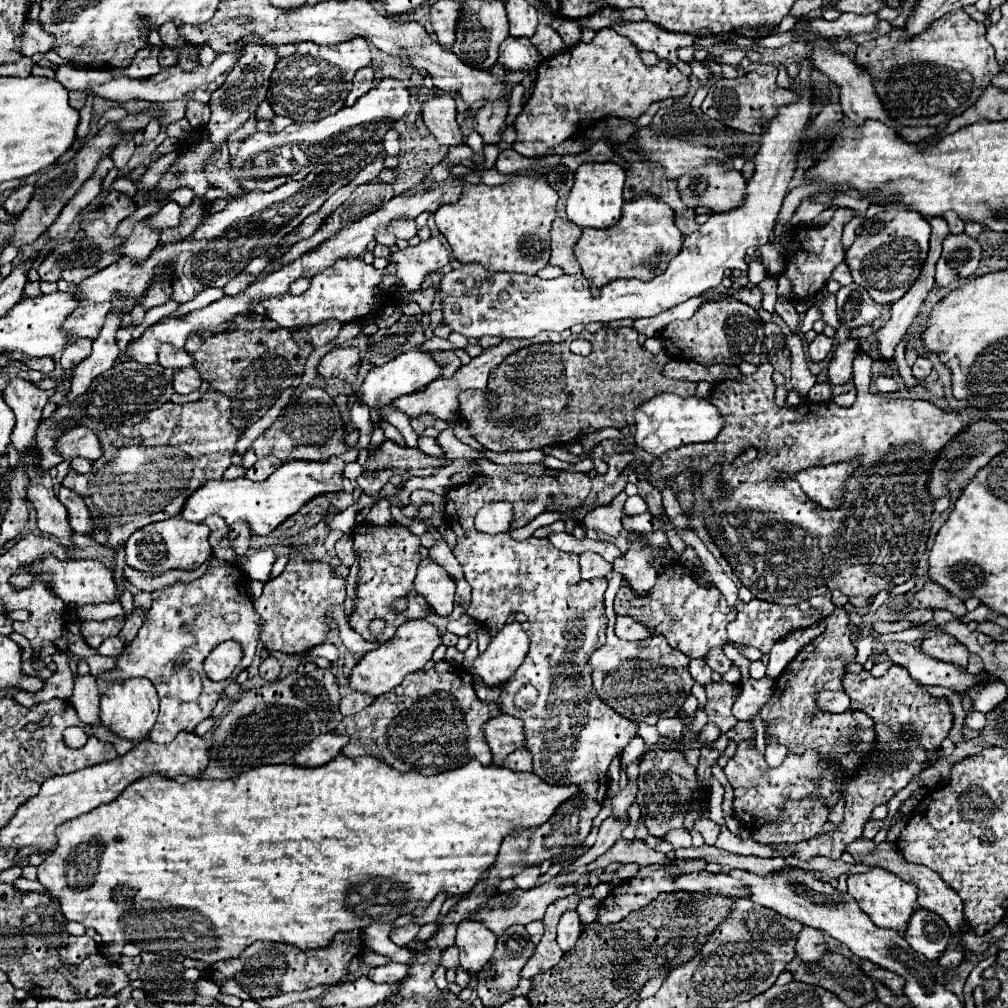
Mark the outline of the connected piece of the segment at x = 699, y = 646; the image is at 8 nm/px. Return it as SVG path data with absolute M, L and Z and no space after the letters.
M673 563L671 573L659 573L649 593L635 595L631 585L623 583L614 600L614 611L618 616L630 616L653 627L653 634L663 635L673 649L679 649L691 659L705 657L711 647L723 647L727 643L725 627L731 621L731 613L735 613L717 587L701 587L693 577L693 569L681 563Z

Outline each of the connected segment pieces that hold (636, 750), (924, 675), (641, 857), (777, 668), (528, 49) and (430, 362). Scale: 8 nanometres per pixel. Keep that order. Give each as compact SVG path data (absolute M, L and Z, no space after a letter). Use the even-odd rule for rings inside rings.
M637 734L627 745L620 756L621 763L623 765L622 771L626 772L626 768L629 763L632 763L638 759L645 749L645 743L643 739Z
M887 643L885 651L889 659L893 659L893 663L899 663L901 667L905 667L909 675L923 685L943 685L963 693L973 685L981 683L985 677L989 677L987 673L979 677L971 677L965 669L947 665L943 661L933 661L931 657L927 657L925 653L917 651L913 645L907 645L907 643Z
M617 839L611 847L609 861L619 863L637 863L637 865L649 865L649 863L669 863L663 853L657 853L655 849L647 847L641 839ZM613 855L613 859L611 859Z
M817 623L813 627L807 629L799 629L789 633L783 641L779 641L771 653L769 653L769 663L767 663L767 673L765 677L769 679L777 679L781 675L781 671L787 667L787 663L809 643L813 641L817 635L821 635L825 631L825 623Z
M507 37L503 41L503 45L499 47L499 57L507 57L505 59L505 67L511 71L521 71L521 73L533 73L537 67L537 59L535 57L543 57L539 53L539 49L525 37L515 39L515 37Z
M411 349L411 351L401 353L399 357L395 357L393 361L381 365L381 367L373 367L367 373L367 377L365 377L363 385L361 385L361 389L357 391L357 395L369 407L383 407L383 405L395 401L401 395L409 395L409 393L413 393L413 391L429 385L431 381L435 381L441 375L441 371L443 371L443 365L433 359L431 351Z

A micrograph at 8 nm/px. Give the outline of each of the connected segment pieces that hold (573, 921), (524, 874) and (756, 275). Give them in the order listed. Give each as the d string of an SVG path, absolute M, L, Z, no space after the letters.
M569 909L561 915L561 921L557 925L557 943L563 951L571 951L577 937L581 933L581 921L579 921L579 915L577 911Z
M523 867L521 873L513 875L511 879L513 879L521 889L529 889L529 887L533 887L535 883L539 883L541 873L539 873L539 867Z
M749 261L749 267L747 267L745 275L749 277L751 283L759 283L759 281L765 279L765 269L763 269L763 265L759 261Z

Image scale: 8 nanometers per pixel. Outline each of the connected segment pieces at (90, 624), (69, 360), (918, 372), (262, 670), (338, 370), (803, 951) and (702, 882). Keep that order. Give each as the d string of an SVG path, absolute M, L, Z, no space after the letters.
M113 617L113 619L107 619L107 621L83 621L81 623L81 631L83 631L83 637L89 645L93 647L99 647L107 637L111 635L117 635L121 631L121 623L123 619L121 617Z
M75 337L71 343L65 345L63 353L61 353L61 365L65 369L75 369L81 361L85 361L91 355L91 339L87 337Z
M917 357L915 365L913 365L913 375L917 379L925 379L931 373L931 361L927 357Z
M265 657L259 665L259 675L265 679L265 681L275 681L277 675L281 671L281 663L275 659L275 657Z
M353 345L347 347L335 347L333 351L329 351L321 363L317 373L321 377L337 377L341 381L345 381L351 389L357 389L357 373L361 367L361 355L359 349Z
M803 925L803 929L797 933L797 945L795 945L795 949L797 949L797 955L805 963L815 963L827 951L827 945L825 945L825 939L823 939L823 935L821 935L819 929Z
M687 873L675 877L675 887L685 891L711 891L711 893L723 893L729 897L749 897L749 891L743 881L733 879L727 873Z

